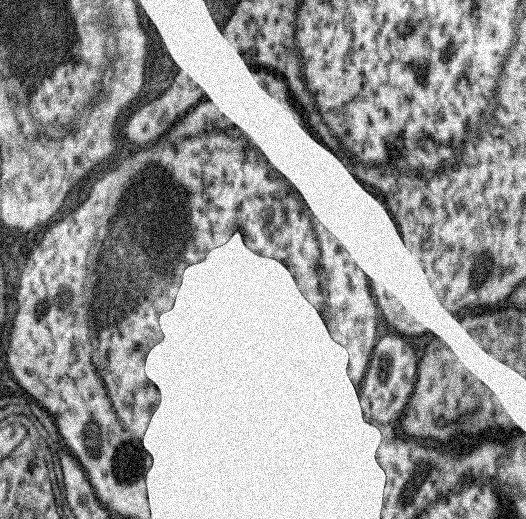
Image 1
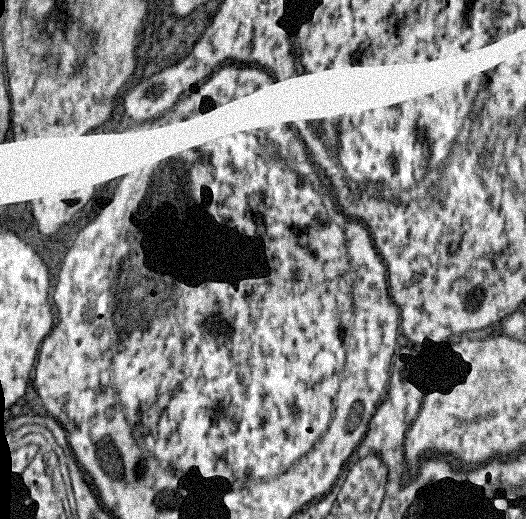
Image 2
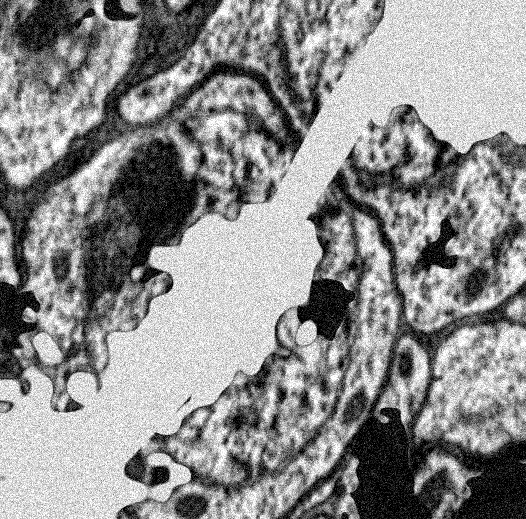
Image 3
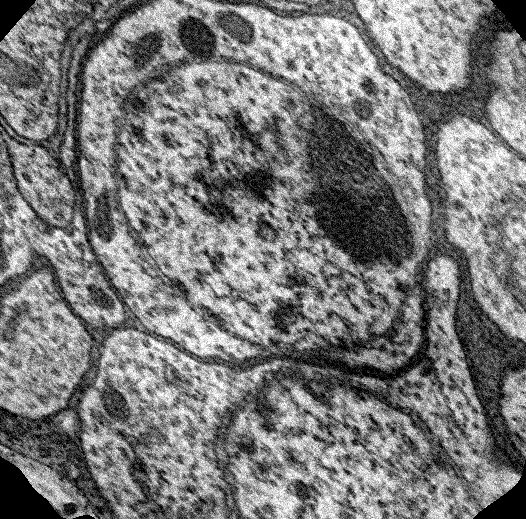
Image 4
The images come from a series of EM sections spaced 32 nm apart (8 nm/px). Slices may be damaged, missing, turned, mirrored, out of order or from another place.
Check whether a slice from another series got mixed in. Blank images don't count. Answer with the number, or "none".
none

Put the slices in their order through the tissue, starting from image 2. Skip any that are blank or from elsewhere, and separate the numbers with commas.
2, 3, 4, 1

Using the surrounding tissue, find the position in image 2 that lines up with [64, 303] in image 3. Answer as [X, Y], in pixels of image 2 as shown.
[92, 344]

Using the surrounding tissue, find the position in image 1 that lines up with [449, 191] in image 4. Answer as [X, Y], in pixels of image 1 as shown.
[72, 177]

